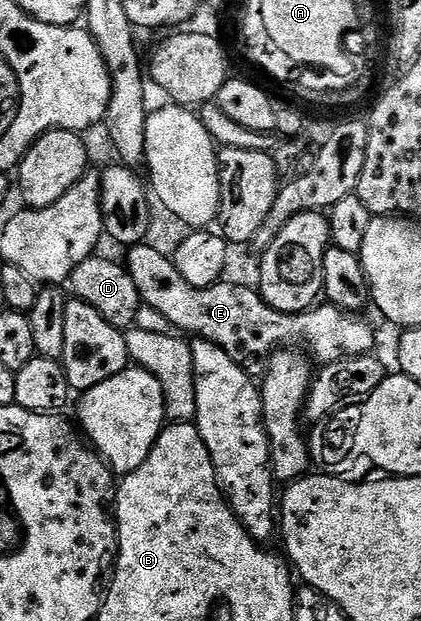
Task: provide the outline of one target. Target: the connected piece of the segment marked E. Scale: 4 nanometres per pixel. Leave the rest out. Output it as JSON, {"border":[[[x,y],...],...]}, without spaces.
{"border":[[[150,242],[135,244],[127,252],[130,253],[124,257],[124,263],[132,274],[132,282],[136,282],[136,290],[145,307],[160,310],[160,314],[168,318],[171,329],[179,333],[191,332],[191,337],[216,342],[216,346],[226,351],[228,358],[247,370],[253,369],[253,364],[261,365],[283,346],[301,346],[315,361],[318,359],[319,365],[375,351],[374,332],[368,321],[361,320],[363,317],[359,313],[346,312],[329,302],[319,303],[305,312],[277,312],[267,306],[253,287],[219,282],[207,288],[197,288],[184,282],[173,259],[153,248]]]}

